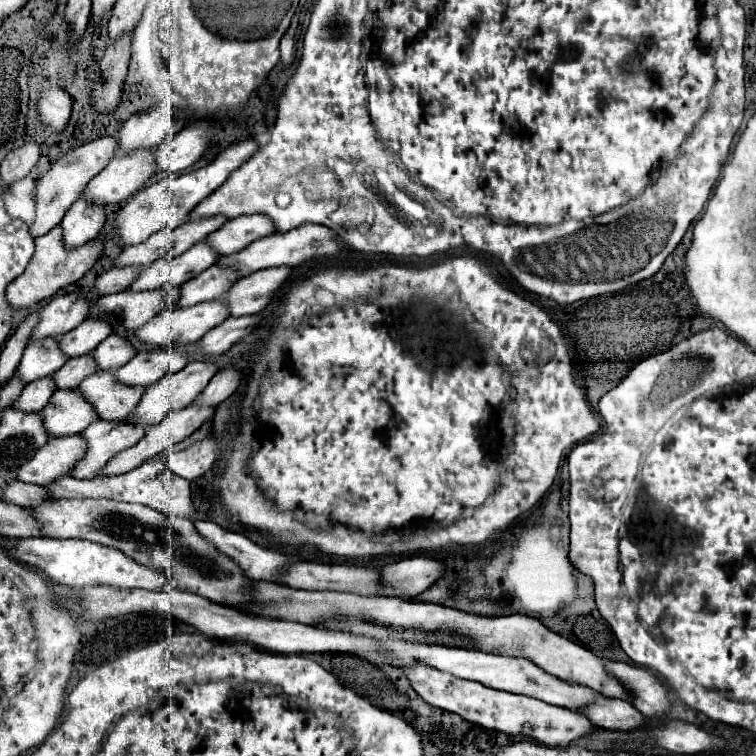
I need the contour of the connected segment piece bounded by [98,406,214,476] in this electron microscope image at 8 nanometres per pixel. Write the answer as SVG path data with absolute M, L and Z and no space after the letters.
M188 406L188 408L182 408L182 410L170 410L170 414L162 420L162 424L148 428L146 434L144 434L144 438L142 438L136 446L132 446L132 448L120 452L118 456L114 456L114 458L104 466L104 470L98 472L98 476L118 476L118 474L126 474L128 470L134 470L136 466L142 466L142 462L154 458L156 454L162 454L162 452L168 450L170 446L174 446L174 444L182 442L184 438L188 438L194 430L198 430L198 428L200 428L206 420L210 420L212 416L214 416L214 408L204 408L204 406Z

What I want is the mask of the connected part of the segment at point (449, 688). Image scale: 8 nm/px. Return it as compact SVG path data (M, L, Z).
M414 664L402 668L406 676L412 682L412 688L430 704L448 712L460 714L464 720L480 724L488 730L498 730L510 736L528 736L534 738L536 742L542 742L546 746L568 746L572 740L588 734L594 730L594 726L588 722L588 718L582 718L582 714L572 712L568 708L552 706L536 698L528 696L518 696L502 690L494 690L488 686L482 686L474 680L462 680L456 678L448 672L424 666L424 664Z

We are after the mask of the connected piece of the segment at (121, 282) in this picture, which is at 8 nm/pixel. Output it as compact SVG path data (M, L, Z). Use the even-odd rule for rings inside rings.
M112 268L112 270L108 270L96 278L94 288L100 296L116 294L116 292L126 290L136 276L138 276L136 268Z

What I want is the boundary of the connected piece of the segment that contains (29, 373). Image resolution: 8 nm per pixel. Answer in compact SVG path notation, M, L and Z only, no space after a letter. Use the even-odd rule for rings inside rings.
M44 338L38 342L30 342L18 364L16 376L24 384L30 384L34 380L52 376L66 360L68 358L60 352L56 338Z

